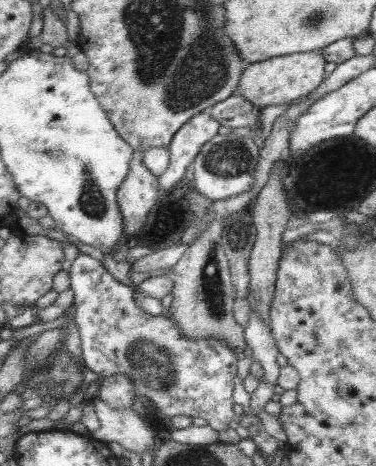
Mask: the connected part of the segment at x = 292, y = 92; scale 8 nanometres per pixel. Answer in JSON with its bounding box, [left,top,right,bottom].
[236,51,325,107]

